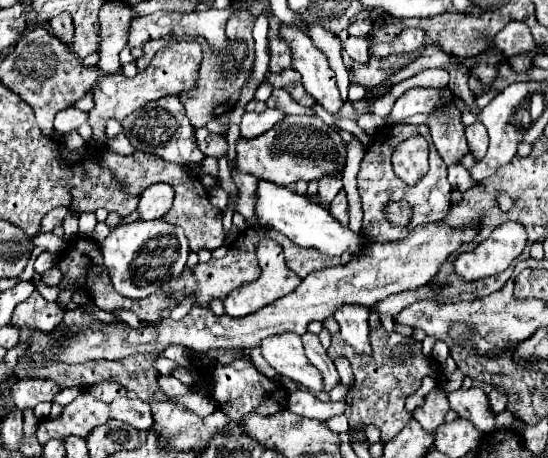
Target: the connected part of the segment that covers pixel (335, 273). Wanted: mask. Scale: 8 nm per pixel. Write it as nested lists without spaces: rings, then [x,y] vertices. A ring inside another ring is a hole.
[[[435,222],[435,224],[423,224],[413,228],[403,240],[397,242],[385,242],[385,244],[369,244],[361,256],[353,256],[347,264],[339,264],[333,268],[323,268],[311,272],[297,290],[283,296],[281,300],[275,300],[273,304],[243,316],[243,318],[231,318],[223,314],[217,318],[211,310],[195,308],[181,318],[179,322],[173,320],[159,320],[155,324],[147,324],[139,330],[127,326],[127,324],[97,324],[91,328],[85,328],[81,334],[73,336],[63,344],[59,352],[51,352],[49,356],[57,356],[59,360],[67,364],[81,364],[87,360],[123,360],[135,352],[161,352],[169,344],[181,344],[195,352],[207,352],[211,348],[255,348],[261,344],[267,336],[279,336],[285,332],[293,334],[305,334],[307,324],[311,320],[325,320],[335,314],[337,308],[343,308],[345,304],[357,304],[357,306],[373,306],[375,302],[397,294],[405,290],[415,290],[419,286],[425,286],[441,268],[443,260],[455,252],[463,242],[469,242],[475,238],[477,230],[451,230],[451,226]]]

